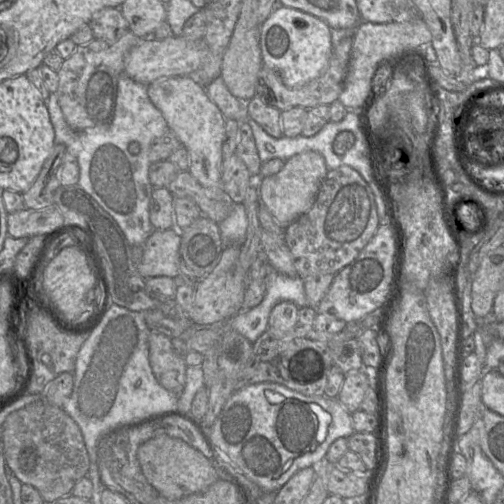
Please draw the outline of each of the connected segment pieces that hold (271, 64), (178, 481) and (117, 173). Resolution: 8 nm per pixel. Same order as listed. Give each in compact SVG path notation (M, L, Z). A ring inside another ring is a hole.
M278 4L260 25L263 65L277 72L289 88L298 88L320 76L327 67L333 46L326 22L302 10Z
M159 436L144 442L137 450L137 458L149 484L170 500L204 492L219 479L218 467L213 461L184 441L170 436Z
M122 74L118 80L116 108L113 121L109 129L73 130L67 124L60 108L56 93L50 93L47 100L47 108L50 121L55 132L55 144L65 145L66 151L76 156L79 164L80 176L77 185L88 193L112 218L117 222L131 246L144 245L149 235L154 230L149 219L149 206L153 192L153 185L149 180L150 146L153 140L162 136L168 129L168 125L159 109L151 102L147 86ZM137 142L140 152L132 154L129 145Z

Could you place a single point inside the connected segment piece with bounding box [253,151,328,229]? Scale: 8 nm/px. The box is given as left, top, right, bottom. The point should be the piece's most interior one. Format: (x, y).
(291, 192)

